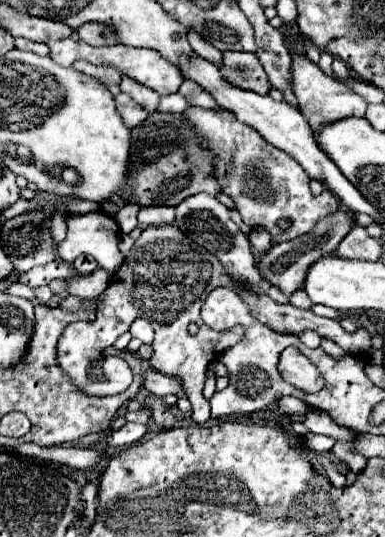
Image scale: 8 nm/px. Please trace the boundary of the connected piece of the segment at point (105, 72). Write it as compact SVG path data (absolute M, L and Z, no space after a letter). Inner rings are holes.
M77 60L77 62L73 64L73 68L85 72L85 74L91 74L91 76L95 76L97 80L101 80L101 82L109 88L109 92L111 92L113 96L119 94L119 80L121 80L121 72L119 72L119 70L115 70L115 68L111 68L111 66L93 66L93 64L85 62L85 60Z

